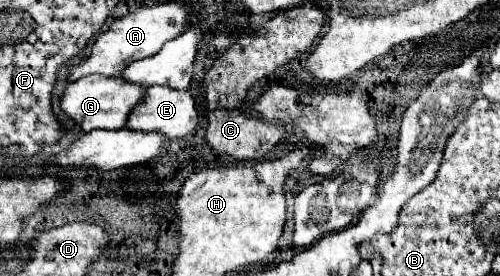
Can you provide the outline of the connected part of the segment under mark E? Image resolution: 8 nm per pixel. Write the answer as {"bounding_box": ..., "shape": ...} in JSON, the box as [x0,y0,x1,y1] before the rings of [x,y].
{"bounding_box":[124,86,198,140],"shape":[[[150,86],[146,90],[146,100],[132,108],[124,128],[130,128],[134,132],[138,130],[140,132],[162,132],[162,136],[166,136],[168,140],[174,140],[174,138],[184,138],[192,134],[196,126],[198,126],[198,112],[194,106],[194,94],[190,90],[178,92],[178,90],[170,90],[162,86]]]}

